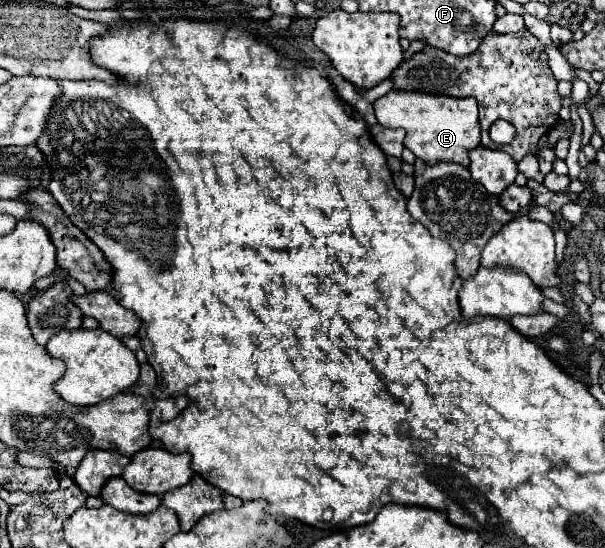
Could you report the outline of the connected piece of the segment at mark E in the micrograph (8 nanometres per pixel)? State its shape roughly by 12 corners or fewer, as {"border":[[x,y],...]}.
{"border":[[389,90],[373,102],[419,160],[469,166],[477,100]]}

